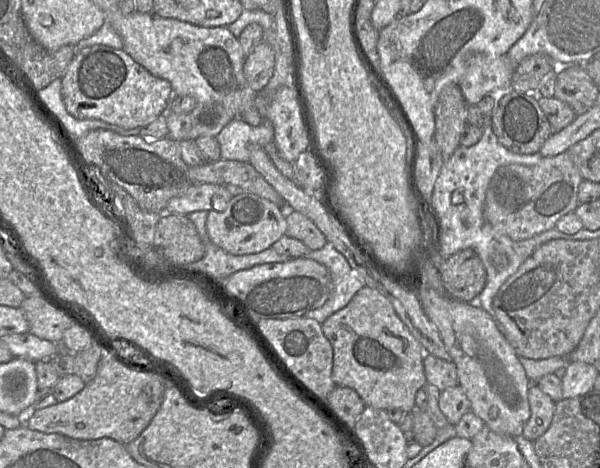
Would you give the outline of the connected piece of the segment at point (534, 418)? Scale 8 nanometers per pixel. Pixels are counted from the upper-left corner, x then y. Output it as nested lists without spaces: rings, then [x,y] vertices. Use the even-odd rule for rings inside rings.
[[[530,384],[529,386],[528,402],[530,417],[524,426],[522,435],[534,442],[550,427],[556,402],[541,391],[536,384]]]

